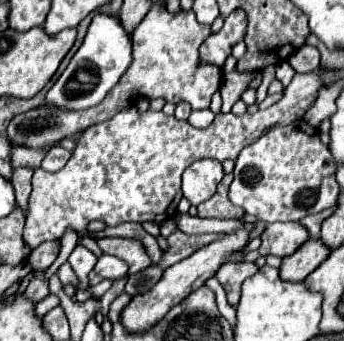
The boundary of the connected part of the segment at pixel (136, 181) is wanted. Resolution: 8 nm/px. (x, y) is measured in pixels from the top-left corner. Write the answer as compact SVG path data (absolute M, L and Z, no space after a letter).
M315 72L295 74L291 84L283 92L283 98L279 102L275 102L273 106L269 106L265 110L257 110L255 114L247 112L243 116L235 116L231 112L229 114L219 112L215 116L215 120L203 130L191 126L187 120L177 120L175 116L165 116L163 112L139 114L135 106L121 110L121 114L115 114L107 122L99 122L95 126L89 126L81 134L79 144L73 150L69 162L59 172L47 172L43 168L37 168L33 172L33 190L29 196L27 216L25 216L25 220L29 220L29 222L25 224L23 238L27 242L31 242L31 248L35 248L41 242L61 238L67 226L77 230L77 234L83 234L91 220L103 220L107 226L117 226L121 222L145 222L145 220L159 224L159 222L175 216L177 204L183 198L181 174L187 166L191 166L193 162L197 162L201 158L215 158L219 162L223 162L227 158L235 160L239 156L239 152L245 146L253 144L265 130L269 130L277 124L287 126L289 122L303 118L305 112L309 110L309 106L315 102L317 90L321 88L321 84L323 82L319 80L319 76Z

